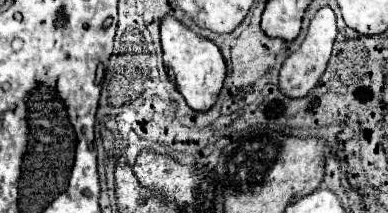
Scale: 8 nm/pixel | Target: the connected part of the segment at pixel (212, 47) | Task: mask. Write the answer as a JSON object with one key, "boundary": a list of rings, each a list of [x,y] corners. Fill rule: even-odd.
{"boundary":[[[163,16],[161,46],[163,46],[165,68],[167,68],[169,76],[173,78],[177,90],[187,100],[187,104],[199,112],[209,110],[215,104],[217,94],[221,92],[221,86],[225,80],[225,60],[221,56],[221,50],[217,48],[217,44],[211,42],[209,38],[195,34],[181,20],[177,20],[173,16]]]}

